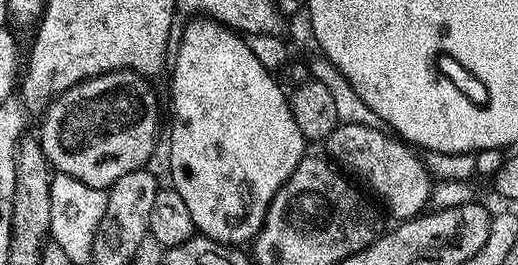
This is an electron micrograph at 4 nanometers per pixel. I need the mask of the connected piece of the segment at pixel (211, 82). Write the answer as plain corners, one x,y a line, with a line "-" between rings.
196,16
191,19
192,22
180,34
180,47
175,47
174,58
176,54
176,67
172,70
172,114
174,120
168,138
168,170
170,172
170,186
175,189
186,204
187,211
190,214
190,220
193,221
195,229
203,236
215,242
222,243
224,246
243,247
251,243
256,237
257,232
262,228
266,212
282,184
298,168
298,164
306,156
306,139
302,132
298,132
298,124
294,124
292,108
289,95
284,94
284,90
271,78
273,76
270,70
263,66
254,56
254,52
248,47
247,41
237,31
230,30
223,26
221,22
215,22
213,18
207,16

